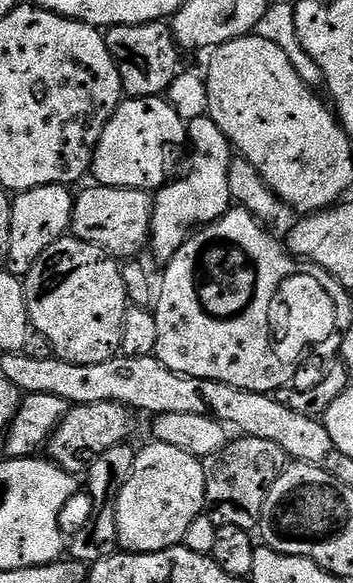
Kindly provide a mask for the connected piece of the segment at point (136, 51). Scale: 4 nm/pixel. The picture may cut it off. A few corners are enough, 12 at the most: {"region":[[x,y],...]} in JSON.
{"region":[[163,21],[106,28],[124,96],[166,96],[181,48]]}

